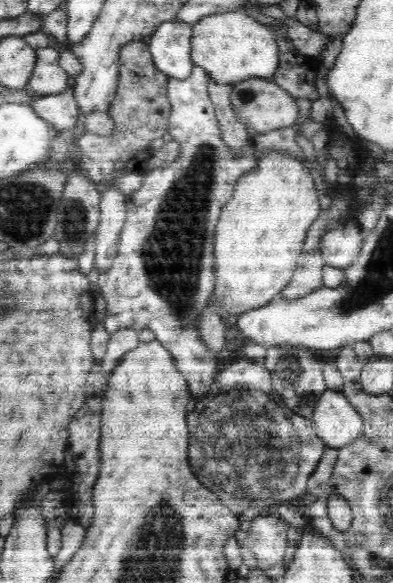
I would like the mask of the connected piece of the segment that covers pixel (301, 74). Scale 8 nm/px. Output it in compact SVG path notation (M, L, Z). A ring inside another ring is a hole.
M270 27L276 37L280 49L279 65L272 77L292 98L306 98L316 101L320 94L316 89L316 72L320 68L321 59L308 59L293 47L292 40L276 27Z

